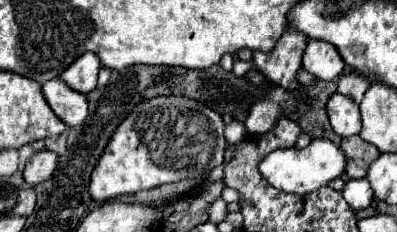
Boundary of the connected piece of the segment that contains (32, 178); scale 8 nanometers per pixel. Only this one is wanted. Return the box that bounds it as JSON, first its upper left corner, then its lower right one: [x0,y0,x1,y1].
[24,150,58,186]

